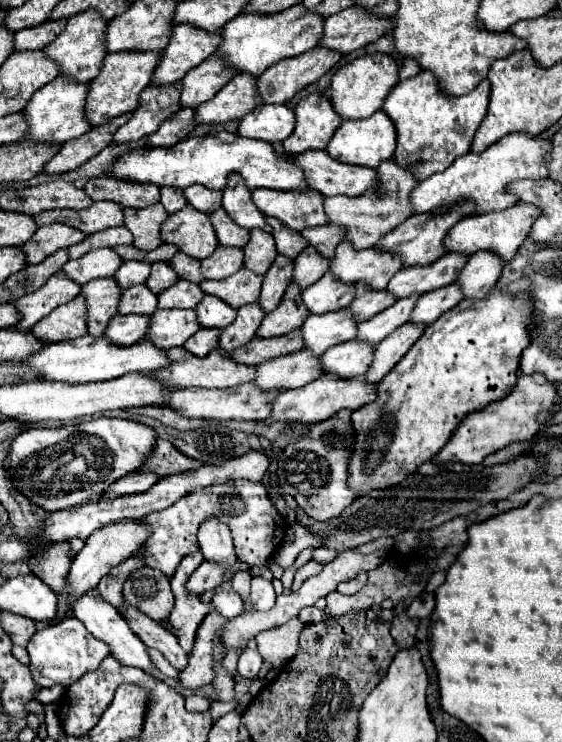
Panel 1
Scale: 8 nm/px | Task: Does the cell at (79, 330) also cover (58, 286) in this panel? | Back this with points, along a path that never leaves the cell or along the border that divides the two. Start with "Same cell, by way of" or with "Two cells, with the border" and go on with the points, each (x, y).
Two cells, with the border (30, 330), (43, 317), (49, 315), (53, 309), (56, 309), (59, 305), (69, 303), (75, 297), (80, 296)

